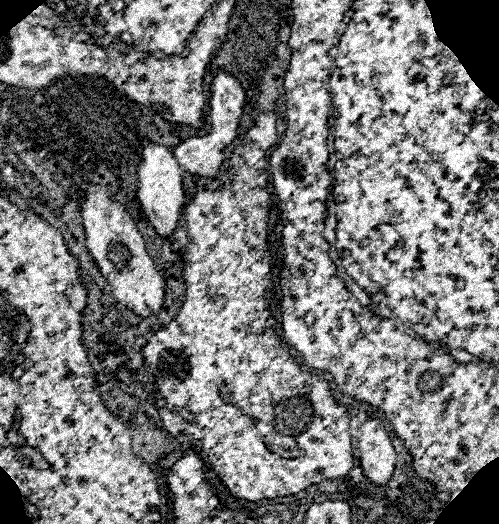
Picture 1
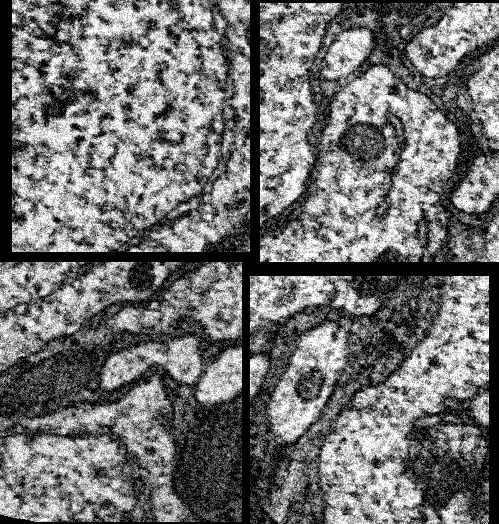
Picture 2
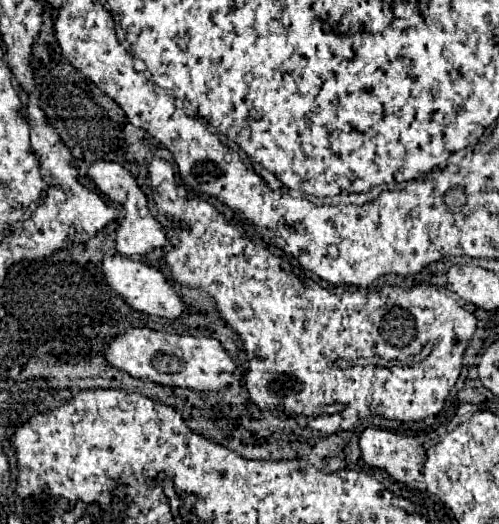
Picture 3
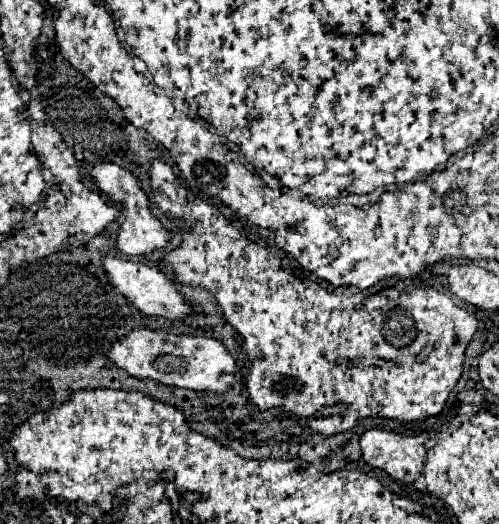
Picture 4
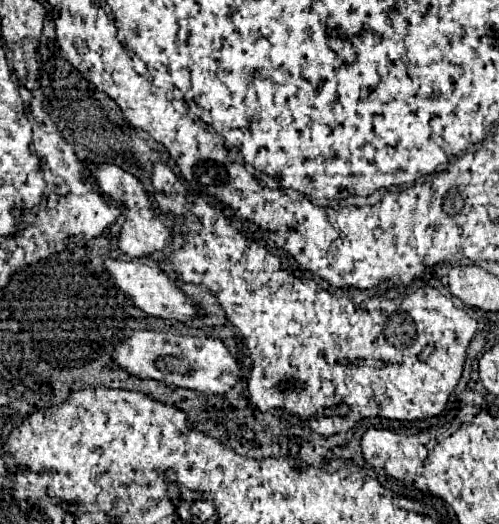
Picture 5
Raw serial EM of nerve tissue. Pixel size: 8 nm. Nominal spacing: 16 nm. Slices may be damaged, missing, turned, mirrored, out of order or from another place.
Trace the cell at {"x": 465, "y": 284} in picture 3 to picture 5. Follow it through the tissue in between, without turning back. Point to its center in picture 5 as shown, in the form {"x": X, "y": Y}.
{"x": 477, "y": 288}

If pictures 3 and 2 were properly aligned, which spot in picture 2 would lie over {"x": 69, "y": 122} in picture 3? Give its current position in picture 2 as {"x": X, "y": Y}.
{"x": 56, "y": 392}

